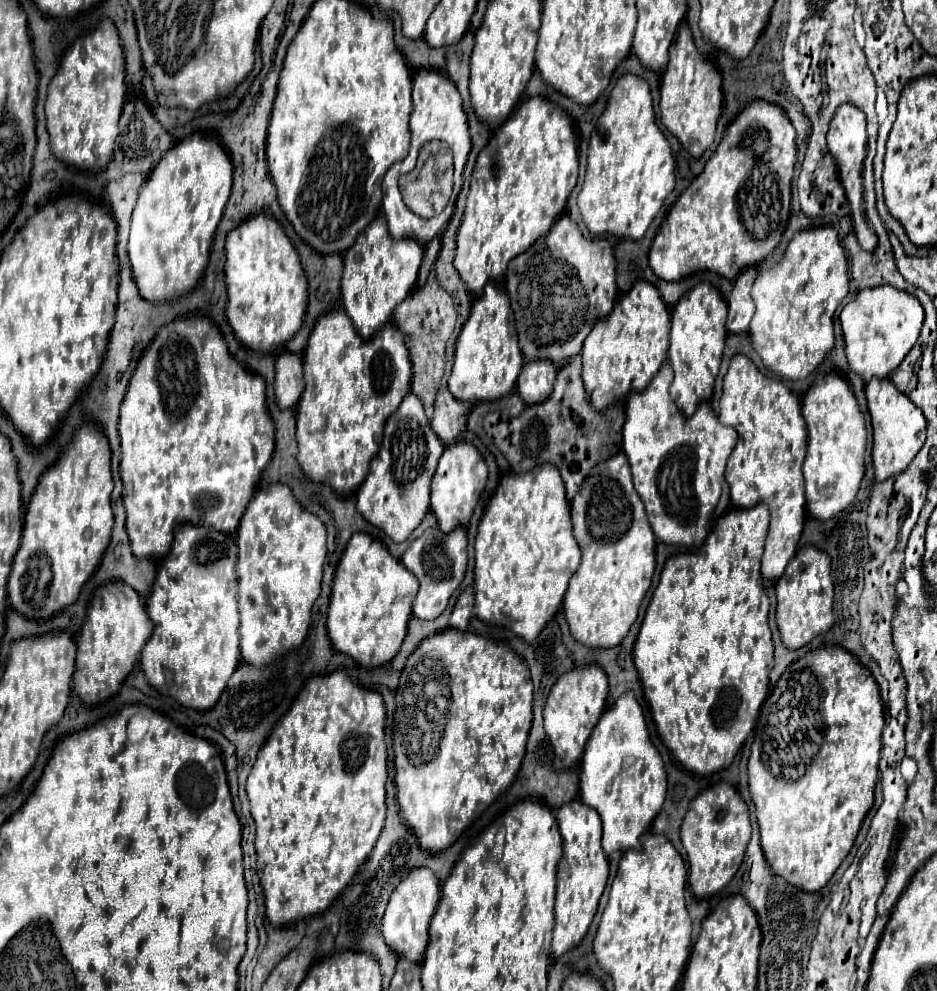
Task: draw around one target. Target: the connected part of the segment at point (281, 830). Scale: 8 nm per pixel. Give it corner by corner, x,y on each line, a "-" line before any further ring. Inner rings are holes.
343,668
327,676
311,676
293,706
273,726
247,780
251,814
257,824
257,874
271,924
283,926
323,912
371,854
385,822
387,748
383,728
381,694
353,684

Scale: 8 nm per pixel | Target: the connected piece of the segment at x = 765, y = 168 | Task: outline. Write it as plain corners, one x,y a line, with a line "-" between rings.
753,100
751,104
747,104
739,114
737,118
727,126
727,132
721,140
721,144
717,146
717,150
713,152
713,156
707,160
703,172
699,176
693,178
693,182
689,184
689,188
677,198
677,202
671,206
669,214
665,216
653,244
651,244
651,250
649,250
649,266
651,270
663,278
663,280
679,280
683,278
685,274
689,272
697,272
697,270
711,270
711,272
717,272
729,280
733,280
745,266
755,266
757,262
761,262
763,258
767,258
773,248
779,244
781,240
781,234
783,230
787,228
787,220
789,220
789,212
791,212
791,178
793,178
793,168
795,168
795,162
797,162
797,146
795,146
795,128
791,124
791,120
787,118
785,110
777,104
771,104
767,100

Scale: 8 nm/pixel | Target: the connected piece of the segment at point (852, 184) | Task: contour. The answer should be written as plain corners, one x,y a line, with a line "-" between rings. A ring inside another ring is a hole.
843,104
837,108
833,120
831,120
831,126
829,126
829,132
827,132
827,146
829,146
829,152
833,154
835,162
837,162
837,168
839,168
839,178
841,178
841,184
845,188
845,194
847,194
847,200
849,200
849,206
851,206
851,220
853,220
853,230
855,230
855,236
859,240
859,246
873,254
879,240
877,240
877,234
873,232
873,228
869,226
867,222
867,216
863,212
863,178
861,178
861,168
863,168
863,160
865,160
865,154
867,154
867,132
865,132
865,114
851,106
851,104

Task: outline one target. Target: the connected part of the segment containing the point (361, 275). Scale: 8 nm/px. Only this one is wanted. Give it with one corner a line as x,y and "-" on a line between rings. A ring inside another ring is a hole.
379,214
357,238
357,242
345,252
341,302
349,318
353,320
353,326
363,338
373,336
377,330
381,330
381,326
391,322
395,306
415,286
421,258
423,258
423,246
417,246
417,242
409,242
409,238
405,238
405,242
389,238
383,214

